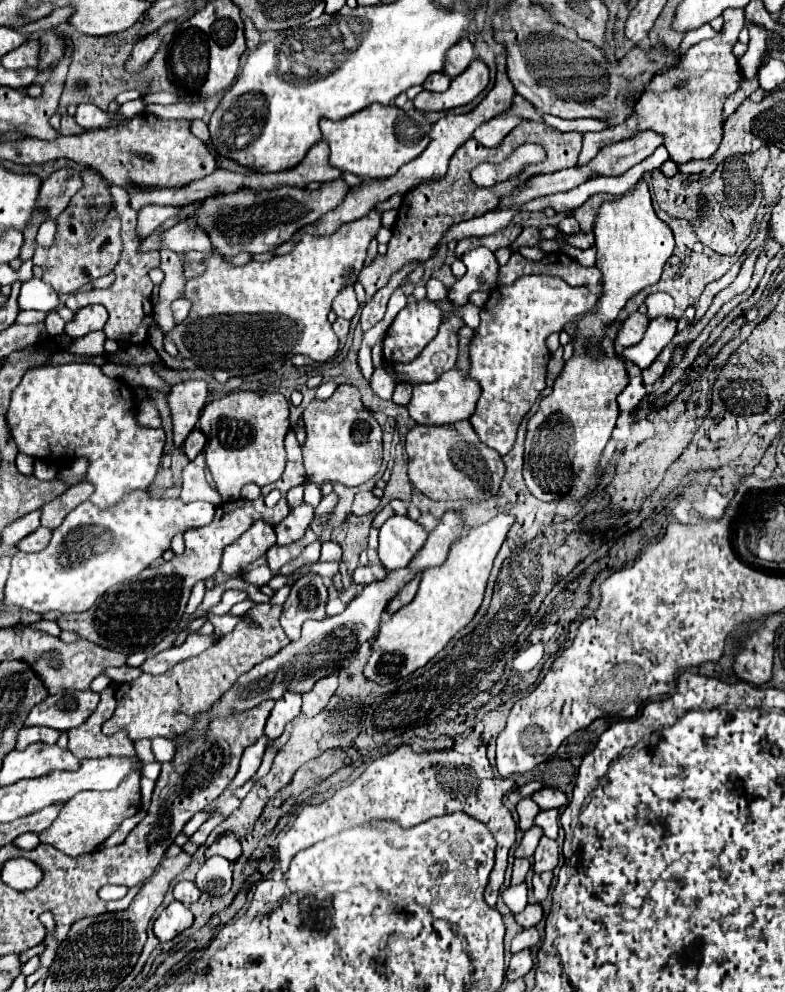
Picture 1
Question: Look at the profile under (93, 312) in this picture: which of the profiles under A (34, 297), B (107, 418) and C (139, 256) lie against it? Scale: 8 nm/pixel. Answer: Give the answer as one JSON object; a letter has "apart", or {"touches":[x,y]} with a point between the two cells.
{"A":"apart","B":"apart","C":{"touches":[95,304]}}

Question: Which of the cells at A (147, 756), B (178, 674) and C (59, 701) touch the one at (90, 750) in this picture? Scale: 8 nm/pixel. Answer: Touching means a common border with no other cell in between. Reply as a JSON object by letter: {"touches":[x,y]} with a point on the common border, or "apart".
{"A":{"touches":[134,747]},"B":{"touches":[109,718]},"C":{"touches":[89,714]}}

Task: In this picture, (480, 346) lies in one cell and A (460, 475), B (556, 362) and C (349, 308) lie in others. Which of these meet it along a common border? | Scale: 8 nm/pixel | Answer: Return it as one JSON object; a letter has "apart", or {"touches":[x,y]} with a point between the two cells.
{"A":{"touches":[481,440]},"B":{"touches":[547,370]},"C":"apart"}

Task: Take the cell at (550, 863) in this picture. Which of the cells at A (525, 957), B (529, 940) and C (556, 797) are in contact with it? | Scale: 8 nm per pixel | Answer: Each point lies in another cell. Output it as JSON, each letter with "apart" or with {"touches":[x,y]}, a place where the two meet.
{"A":"apart","B":"apart","C":"apart"}

